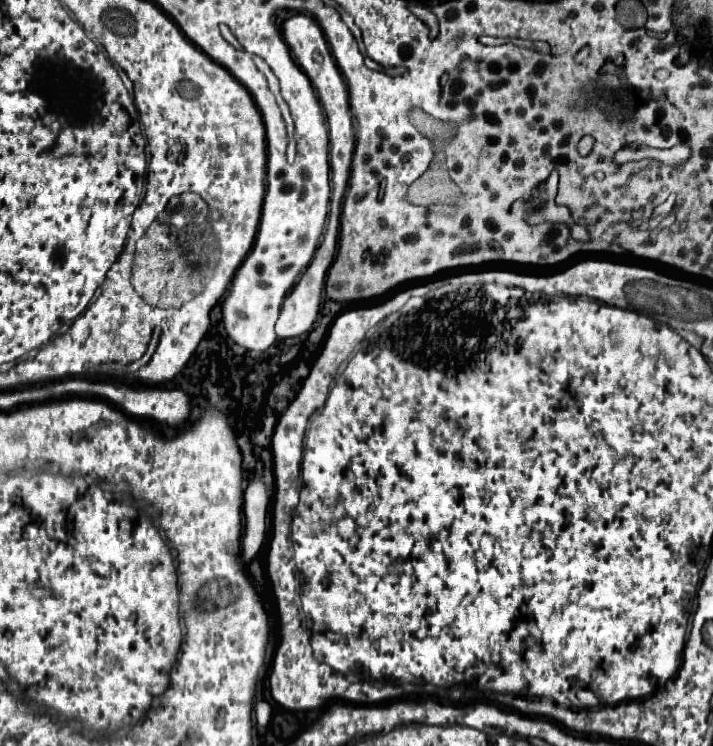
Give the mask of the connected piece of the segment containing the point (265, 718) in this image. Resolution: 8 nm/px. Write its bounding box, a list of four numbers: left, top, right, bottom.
[255,699,271,727]

